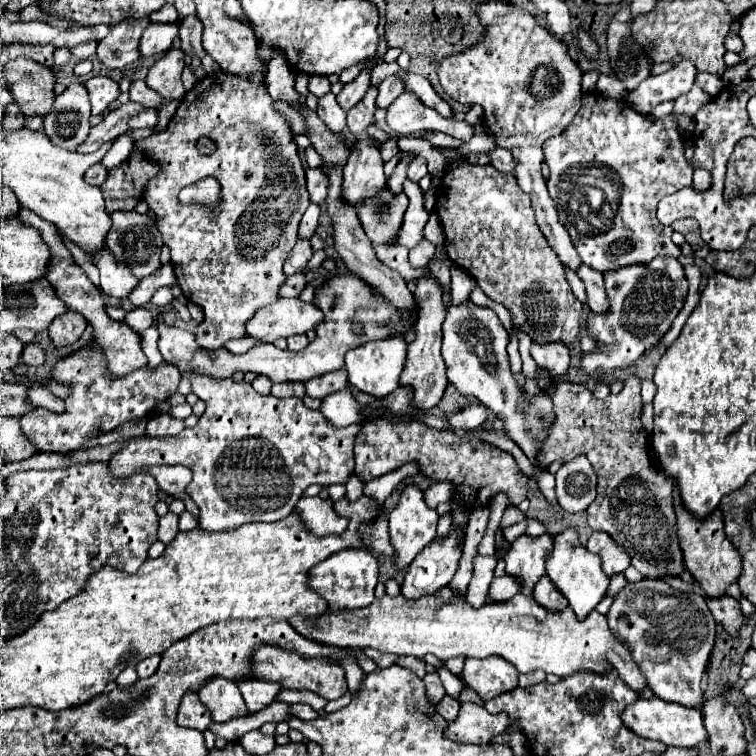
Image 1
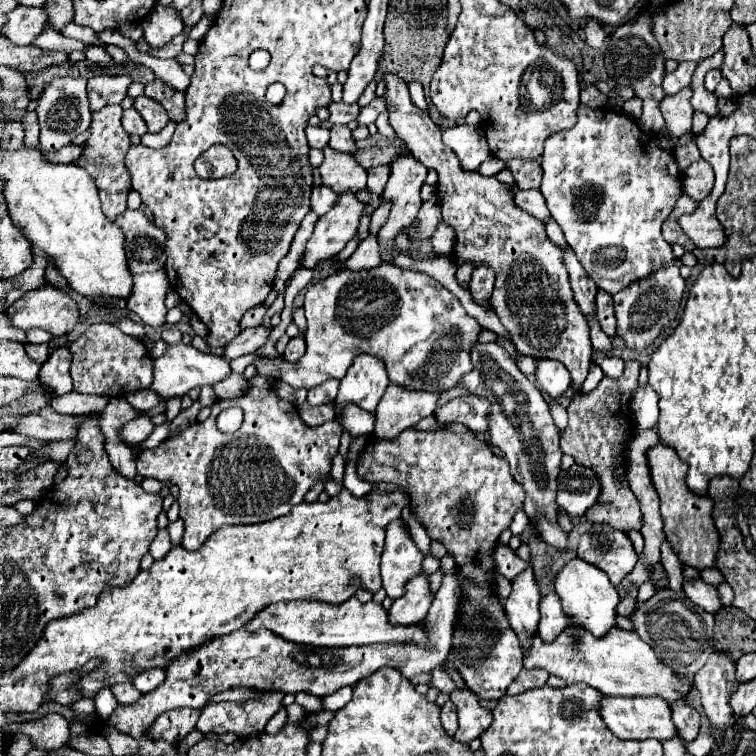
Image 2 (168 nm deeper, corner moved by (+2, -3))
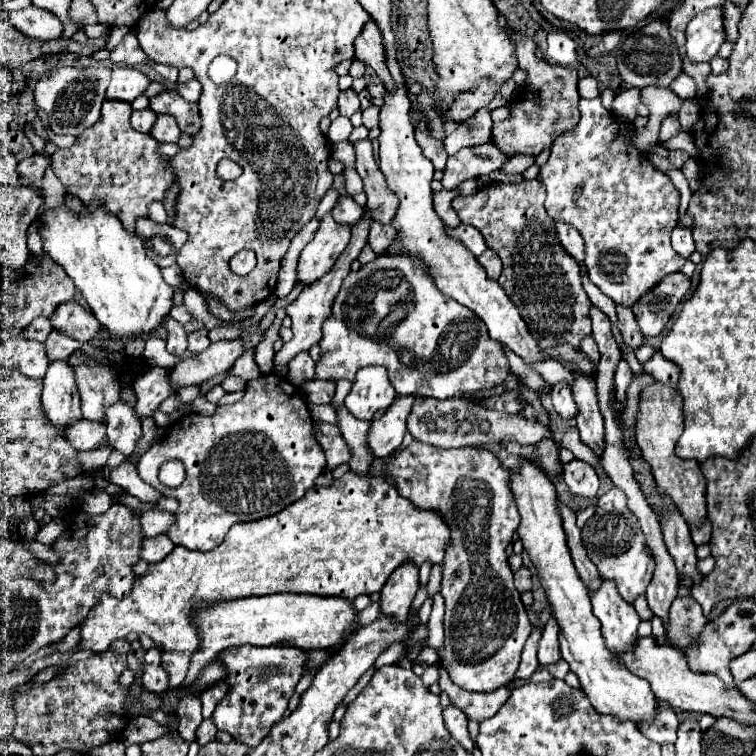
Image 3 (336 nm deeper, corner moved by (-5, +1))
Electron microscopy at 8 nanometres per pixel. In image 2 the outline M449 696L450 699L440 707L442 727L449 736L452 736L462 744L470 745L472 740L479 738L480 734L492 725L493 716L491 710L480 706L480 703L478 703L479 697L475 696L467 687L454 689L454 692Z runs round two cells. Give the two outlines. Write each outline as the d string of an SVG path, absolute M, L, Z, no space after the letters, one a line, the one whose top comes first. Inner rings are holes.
M467 687L454 689L449 696L450 701L456 705L459 719L459 727L453 738L470 745L472 740L479 738L492 725L491 710L480 706L479 697Z
M449 699L440 707L440 711L442 727L446 730L446 733L448 733L449 736L454 737L454 734L459 727L456 705Z

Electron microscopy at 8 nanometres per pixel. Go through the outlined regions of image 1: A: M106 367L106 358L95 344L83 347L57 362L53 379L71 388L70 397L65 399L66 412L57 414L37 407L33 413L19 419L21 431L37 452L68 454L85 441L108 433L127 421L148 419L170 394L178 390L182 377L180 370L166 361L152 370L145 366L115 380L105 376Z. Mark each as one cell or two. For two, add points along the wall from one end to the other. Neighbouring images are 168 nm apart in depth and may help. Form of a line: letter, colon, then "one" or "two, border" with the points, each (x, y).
A: one

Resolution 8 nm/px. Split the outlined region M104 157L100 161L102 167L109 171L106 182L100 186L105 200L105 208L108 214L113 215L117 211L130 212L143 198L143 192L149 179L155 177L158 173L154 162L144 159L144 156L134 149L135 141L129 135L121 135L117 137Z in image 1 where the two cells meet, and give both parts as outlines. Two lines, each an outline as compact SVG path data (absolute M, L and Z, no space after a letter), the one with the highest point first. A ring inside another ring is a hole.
M121 135L116 140L100 161L102 167L107 171L120 166L121 163L126 161L135 147L135 141L129 135Z
M133 149L126 161L109 171L106 182L100 186L106 212L113 215L117 211L134 210L143 198L146 183L157 175L158 170L154 162L144 159L140 152Z

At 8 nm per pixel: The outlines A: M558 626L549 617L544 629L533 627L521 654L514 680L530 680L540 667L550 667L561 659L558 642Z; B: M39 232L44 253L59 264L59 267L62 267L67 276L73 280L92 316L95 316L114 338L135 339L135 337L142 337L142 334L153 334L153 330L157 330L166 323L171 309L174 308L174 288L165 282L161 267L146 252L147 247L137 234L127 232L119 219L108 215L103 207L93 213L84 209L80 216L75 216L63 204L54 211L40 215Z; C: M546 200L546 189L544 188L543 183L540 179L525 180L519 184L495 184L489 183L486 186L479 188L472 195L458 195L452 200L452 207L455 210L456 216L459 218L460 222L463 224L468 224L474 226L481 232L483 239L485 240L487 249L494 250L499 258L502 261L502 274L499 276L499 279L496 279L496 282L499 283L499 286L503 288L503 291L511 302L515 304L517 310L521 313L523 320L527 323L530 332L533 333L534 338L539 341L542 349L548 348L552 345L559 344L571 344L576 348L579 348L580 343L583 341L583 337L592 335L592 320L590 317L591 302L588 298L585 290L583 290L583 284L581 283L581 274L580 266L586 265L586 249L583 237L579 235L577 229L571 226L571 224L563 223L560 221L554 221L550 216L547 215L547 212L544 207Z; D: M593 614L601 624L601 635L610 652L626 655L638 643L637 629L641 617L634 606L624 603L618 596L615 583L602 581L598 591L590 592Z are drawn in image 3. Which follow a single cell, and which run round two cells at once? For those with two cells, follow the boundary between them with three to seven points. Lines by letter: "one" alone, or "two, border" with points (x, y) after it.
A: two, border (542, 629), (535, 652), (539, 667)
B: one
C: two, border (555, 221), (555, 235), (559, 245), (579, 267)
D: one

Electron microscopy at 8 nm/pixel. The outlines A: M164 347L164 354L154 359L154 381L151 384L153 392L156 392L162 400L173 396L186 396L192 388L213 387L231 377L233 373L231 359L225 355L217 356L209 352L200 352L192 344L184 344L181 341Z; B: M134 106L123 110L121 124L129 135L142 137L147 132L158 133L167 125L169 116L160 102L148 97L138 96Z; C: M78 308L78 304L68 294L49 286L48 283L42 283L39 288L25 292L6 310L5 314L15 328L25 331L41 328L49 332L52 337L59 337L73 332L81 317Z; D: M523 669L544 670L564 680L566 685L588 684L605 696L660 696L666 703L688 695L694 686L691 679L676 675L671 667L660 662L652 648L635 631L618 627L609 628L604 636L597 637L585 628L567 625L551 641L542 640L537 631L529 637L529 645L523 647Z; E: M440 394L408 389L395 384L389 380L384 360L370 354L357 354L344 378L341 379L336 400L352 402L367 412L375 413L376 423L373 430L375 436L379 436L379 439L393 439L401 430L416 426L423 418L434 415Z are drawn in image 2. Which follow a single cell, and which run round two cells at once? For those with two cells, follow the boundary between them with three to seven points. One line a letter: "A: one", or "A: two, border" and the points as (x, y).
A: one
B: two, border (133, 106), (144, 121), (148, 131)
C: one
D: one
E: two, border (391, 381), (381, 395), (375, 407), (375, 412)

